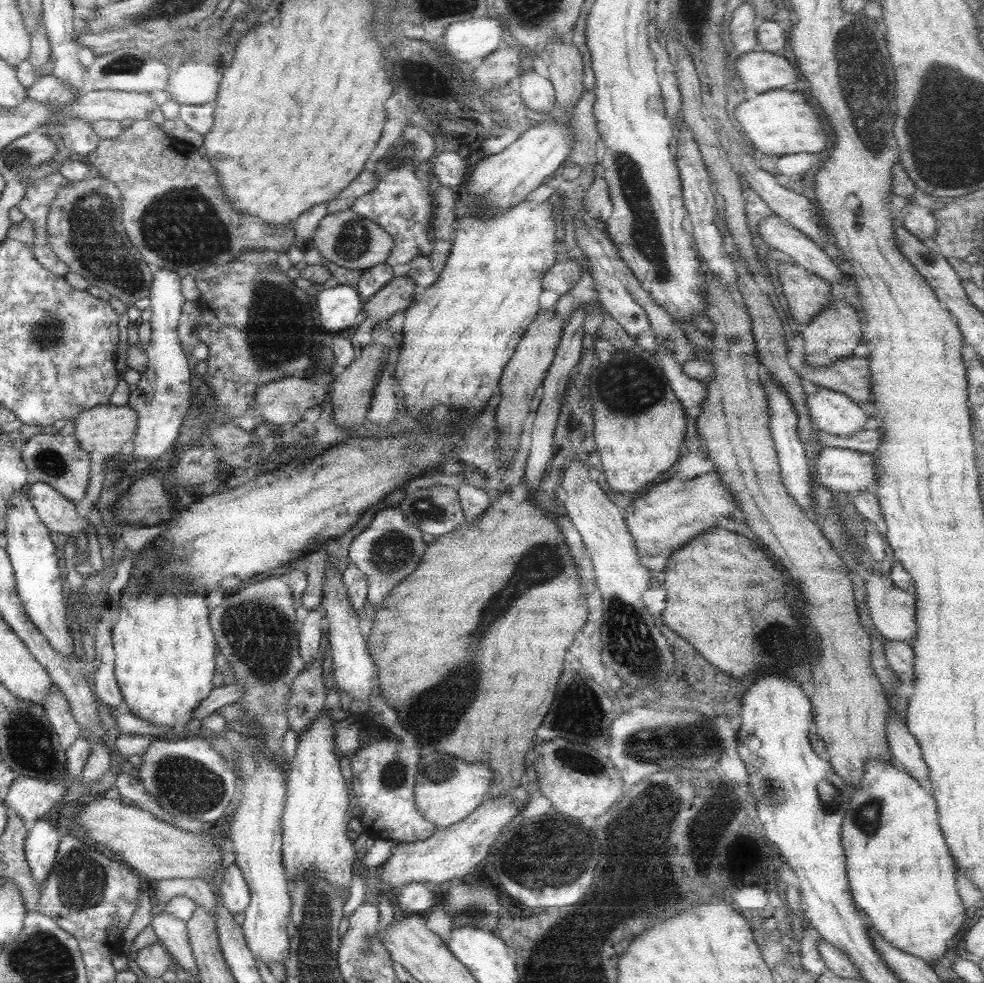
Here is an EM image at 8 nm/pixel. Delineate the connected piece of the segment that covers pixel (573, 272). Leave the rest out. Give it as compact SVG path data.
M560 260L545 273L543 289L550 290L558 297L568 293L581 280L584 268L572 260Z

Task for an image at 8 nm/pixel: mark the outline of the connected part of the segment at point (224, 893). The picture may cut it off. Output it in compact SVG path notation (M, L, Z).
M235 863L230 864L224 869L224 879L218 889L221 895L221 904L224 905L228 912L240 914L250 904L248 886L240 868Z

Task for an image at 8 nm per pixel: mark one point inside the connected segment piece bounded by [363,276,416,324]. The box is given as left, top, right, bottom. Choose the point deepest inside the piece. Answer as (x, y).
(398, 295)

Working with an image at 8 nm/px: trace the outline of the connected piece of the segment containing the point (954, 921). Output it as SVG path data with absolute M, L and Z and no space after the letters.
M869 761L862 781L851 787L851 793L840 839L854 904L870 920L872 928L894 948L918 956L929 964L940 960L967 915L956 890L956 863L938 823L937 805L931 791L906 772L897 770L891 762Z

